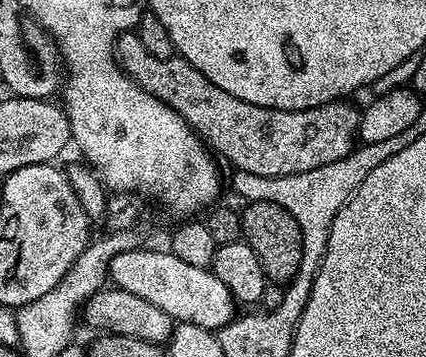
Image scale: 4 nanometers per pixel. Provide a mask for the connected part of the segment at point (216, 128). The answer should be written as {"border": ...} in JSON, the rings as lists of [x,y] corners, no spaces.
{"border":[[[135,32],[121,34],[115,41],[115,61],[145,92],[176,110],[220,159],[232,162],[235,170],[270,178],[293,176],[333,164],[356,149],[360,111],[354,110],[350,101],[330,102],[308,110],[270,110],[249,104],[229,96],[225,88],[217,88],[209,76],[197,72],[183,58],[157,60]]]}

